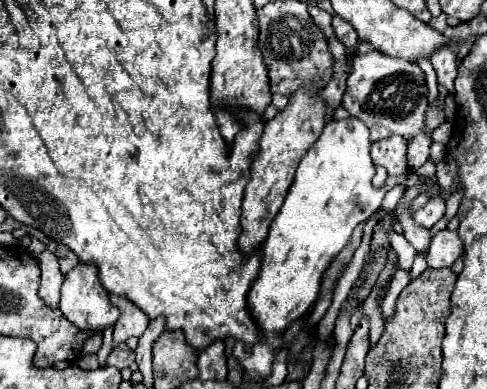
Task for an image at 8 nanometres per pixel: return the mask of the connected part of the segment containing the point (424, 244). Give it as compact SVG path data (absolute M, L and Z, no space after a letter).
M398 202L398 210L396 210L396 216L404 228L404 236L406 240L416 248L418 254L426 254L428 250L428 244L430 244L430 230L428 228L420 228L412 216L408 214L408 204L406 202Z

